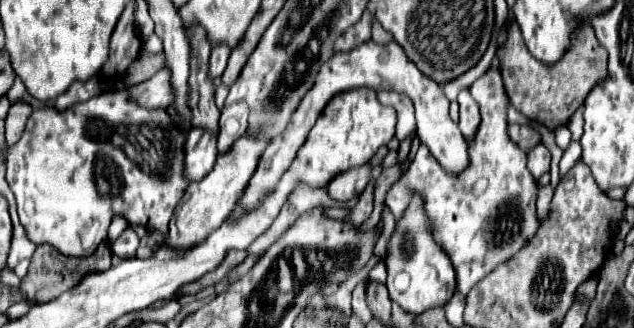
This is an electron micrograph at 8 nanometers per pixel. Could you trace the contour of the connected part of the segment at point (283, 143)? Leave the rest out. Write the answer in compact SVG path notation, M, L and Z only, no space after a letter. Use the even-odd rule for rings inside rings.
M369 40L369 42L359 44L351 52L337 52L329 62L325 62L321 66L313 88L305 94L305 98L301 100L297 112L293 112L291 122L287 124L287 128L277 138L273 138L271 144L267 146L267 150L263 152L263 156L259 160L259 166L257 166L257 172L249 180L249 186L245 188L243 196L239 198L237 206L227 216L227 220L241 218L245 212L253 210L255 206L261 206L261 200L271 194L271 190L277 186L277 182L281 180L285 170L291 166L297 150L303 146L309 130L313 128L313 124L315 124L317 116L321 114L321 110L325 108L325 104L335 94L339 94L341 90L359 88L359 86L367 86L367 88L375 88L375 90L395 90L399 94L409 96L413 100L413 106L415 106L417 136L421 138L421 144L427 144L431 154L449 172L461 172L467 166L467 160L469 160L467 158L467 144L463 140L463 134L461 134L459 126L449 116L449 100L443 94L443 86L439 82L431 80L429 76L425 76L405 56L405 50L395 40L389 42L389 44L377 44L377 42Z

